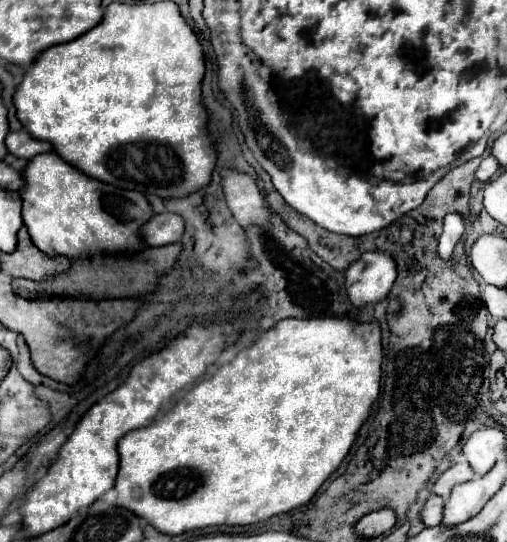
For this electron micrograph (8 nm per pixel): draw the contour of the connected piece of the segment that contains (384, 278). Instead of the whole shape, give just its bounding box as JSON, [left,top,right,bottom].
[344,251,396,309]

